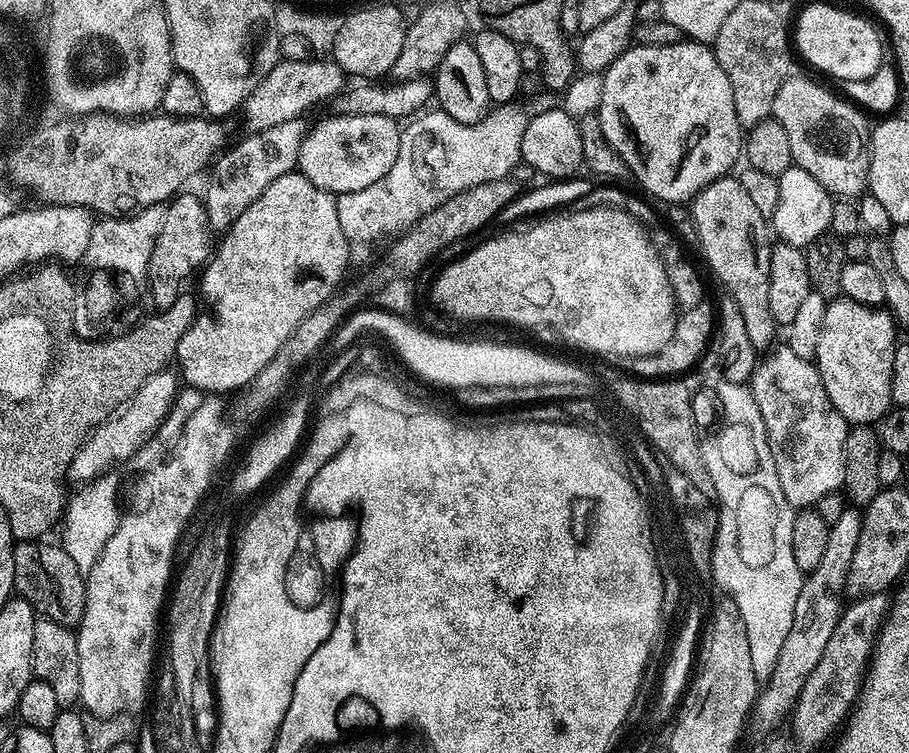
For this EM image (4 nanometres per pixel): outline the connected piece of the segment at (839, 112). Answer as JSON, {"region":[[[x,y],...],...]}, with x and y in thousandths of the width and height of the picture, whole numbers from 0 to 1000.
{"region":[[[868,98],[851,125],[848,158],[855,159],[869,183],[869,205],[875,222],[895,231],[900,242],[920,263],[945,263],[955,247],[959,210],[959,170],[956,155],[936,133],[905,117],[889,101]]]}

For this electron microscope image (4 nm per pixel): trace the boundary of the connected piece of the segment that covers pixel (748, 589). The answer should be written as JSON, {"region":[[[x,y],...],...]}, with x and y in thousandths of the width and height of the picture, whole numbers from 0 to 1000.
{"region":[[[795,503],[789,510],[788,526],[792,530],[791,541],[798,563],[793,562],[792,574],[784,572],[784,579],[776,583],[770,596],[770,607],[774,610],[777,624],[781,624],[781,635],[785,640],[792,683],[788,724],[783,728],[783,770],[787,780],[789,776],[796,785],[793,788],[809,797],[816,826],[821,826],[821,847],[825,847],[825,880],[829,884],[833,904],[839,906],[849,894],[851,879],[860,863],[860,853],[865,853],[865,842],[869,842],[869,826],[873,826],[873,799],[878,799],[878,784],[882,784],[884,777],[886,761],[880,760],[878,746],[873,746],[871,724],[876,680],[860,656],[860,640],[856,640],[851,603],[847,603],[838,544],[834,544],[834,534],[829,534],[826,514]]]}

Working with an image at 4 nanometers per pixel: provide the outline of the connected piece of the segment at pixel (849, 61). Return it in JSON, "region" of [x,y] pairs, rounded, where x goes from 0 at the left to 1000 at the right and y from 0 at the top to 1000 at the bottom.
{"region":[[[893,5],[881,13],[876,37],[873,32],[873,64],[879,73],[880,69],[884,73],[887,84],[916,101],[921,109],[957,104],[957,98],[961,98],[961,93],[966,93],[966,88],[975,80],[974,54],[972,58],[968,54],[964,44],[965,33],[960,32],[928,11],[919,11],[915,5]]]}

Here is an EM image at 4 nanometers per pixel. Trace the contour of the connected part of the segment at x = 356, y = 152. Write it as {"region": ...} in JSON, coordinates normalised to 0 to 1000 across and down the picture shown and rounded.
{"region":[[[373,150],[350,161],[331,185],[327,222],[345,247],[365,259],[402,251],[420,236],[438,210],[441,169],[427,153]]]}

